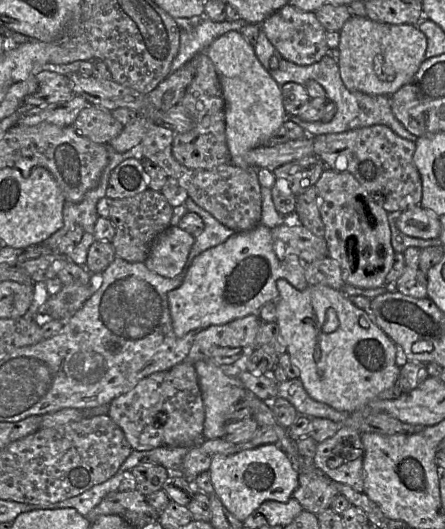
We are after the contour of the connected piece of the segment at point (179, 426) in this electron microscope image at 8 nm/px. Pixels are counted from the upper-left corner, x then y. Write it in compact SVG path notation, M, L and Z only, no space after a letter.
M187 361L142 379L132 390L115 398L108 406L108 416L122 429L133 450L193 446L181 464L182 476L189 482L209 470L214 455L230 455L255 447L251 441L233 444L223 438L203 439L205 411L202 394L195 368Z

